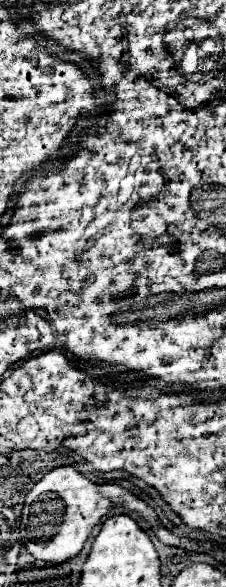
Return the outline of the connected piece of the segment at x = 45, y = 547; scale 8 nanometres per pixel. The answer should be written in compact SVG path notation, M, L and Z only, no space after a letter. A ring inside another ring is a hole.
M58 467L48 471L26 495L20 517L20 533L26 537L22 543L36 561L44 561L46 565L60 565L82 551L92 529L114 507L126 507L130 511L146 515L146 519L150 519L152 523L156 537L164 545L170 545L170 531L160 525L154 509L150 509L142 499L138 499L118 483L96 485L80 475L74 467Z

